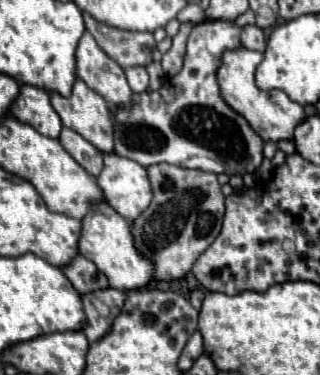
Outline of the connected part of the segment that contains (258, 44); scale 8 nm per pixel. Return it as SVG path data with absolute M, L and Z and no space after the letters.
M247 25L243 29L243 35L241 35L241 43L245 49L251 49L251 51L259 51L263 53L265 51L265 35L263 31L257 27L257 25Z

